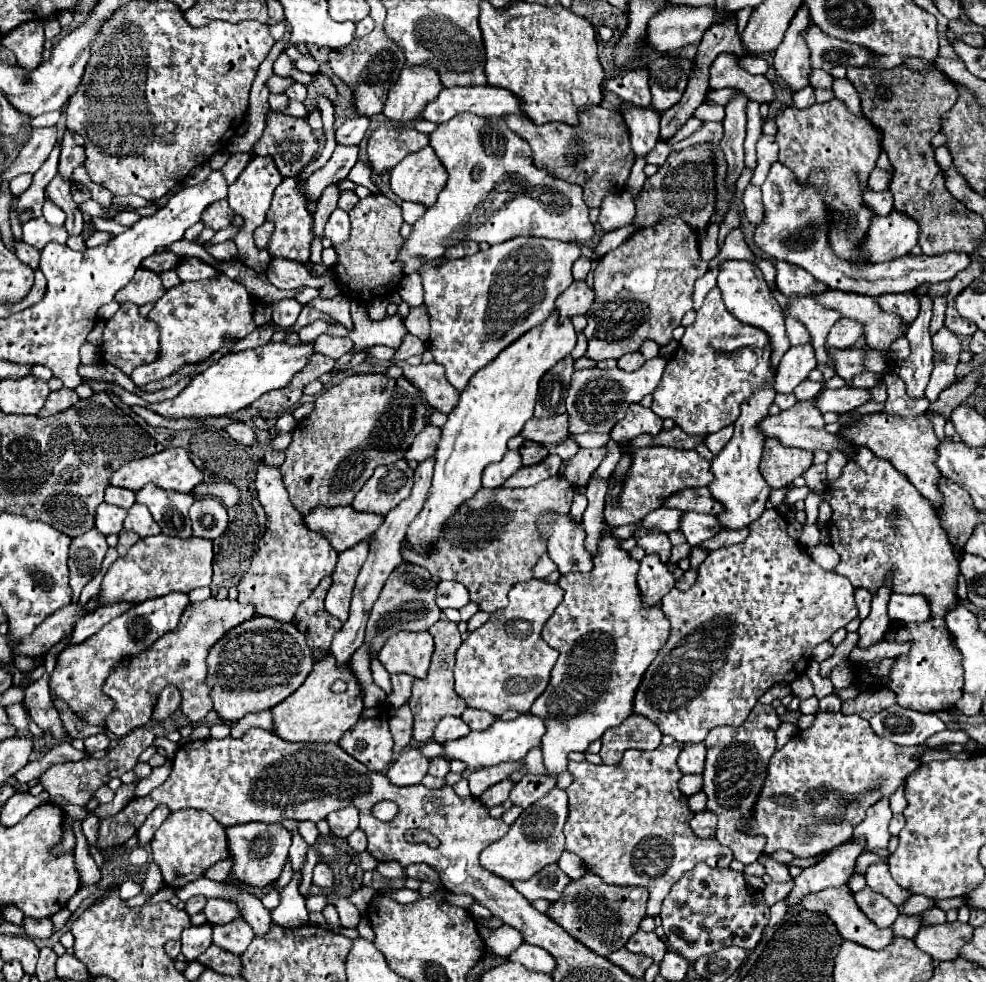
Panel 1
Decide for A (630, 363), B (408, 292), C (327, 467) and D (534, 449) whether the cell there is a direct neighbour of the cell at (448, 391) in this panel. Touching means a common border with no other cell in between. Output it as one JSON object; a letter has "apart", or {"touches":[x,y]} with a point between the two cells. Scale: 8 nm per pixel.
{"A":"apart","B":"apart","C":{"touches":[409,381]},"D":"apart"}

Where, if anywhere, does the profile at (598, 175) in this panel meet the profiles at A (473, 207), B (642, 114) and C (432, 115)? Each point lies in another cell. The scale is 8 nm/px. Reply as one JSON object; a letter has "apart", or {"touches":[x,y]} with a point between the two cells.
{"A":{"touches":[543,167]},"B":{"touches":[628,134]},"C":{"touches":[512,113]}}

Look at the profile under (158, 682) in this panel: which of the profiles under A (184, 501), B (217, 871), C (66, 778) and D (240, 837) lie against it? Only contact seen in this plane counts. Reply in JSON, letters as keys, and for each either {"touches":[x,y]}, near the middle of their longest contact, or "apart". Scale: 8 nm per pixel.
{"A":"apart","B":"apart","C":{"touches":[131,729]},"D":"apart"}

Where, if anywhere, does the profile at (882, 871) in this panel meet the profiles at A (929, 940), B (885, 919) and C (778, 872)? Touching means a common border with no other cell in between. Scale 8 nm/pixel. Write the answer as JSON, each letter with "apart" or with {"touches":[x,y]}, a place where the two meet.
{"A":"apart","B":{"touches":[882,895]},"C":"apart"}

